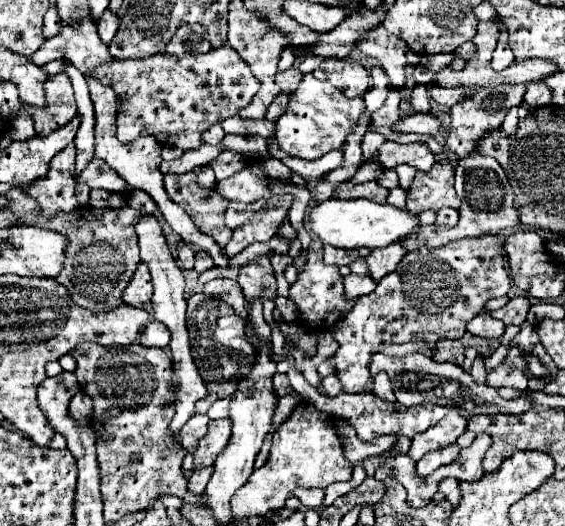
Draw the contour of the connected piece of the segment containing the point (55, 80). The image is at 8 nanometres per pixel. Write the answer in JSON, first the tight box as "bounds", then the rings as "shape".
{"bounds":[23,73,77,135],"shape":[[[65,73],[49,77],[43,89],[47,93],[47,107],[29,107],[23,103],[23,109],[31,115],[35,123],[37,135],[49,135],[51,131],[67,125],[71,117],[77,115],[73,87]]]}

